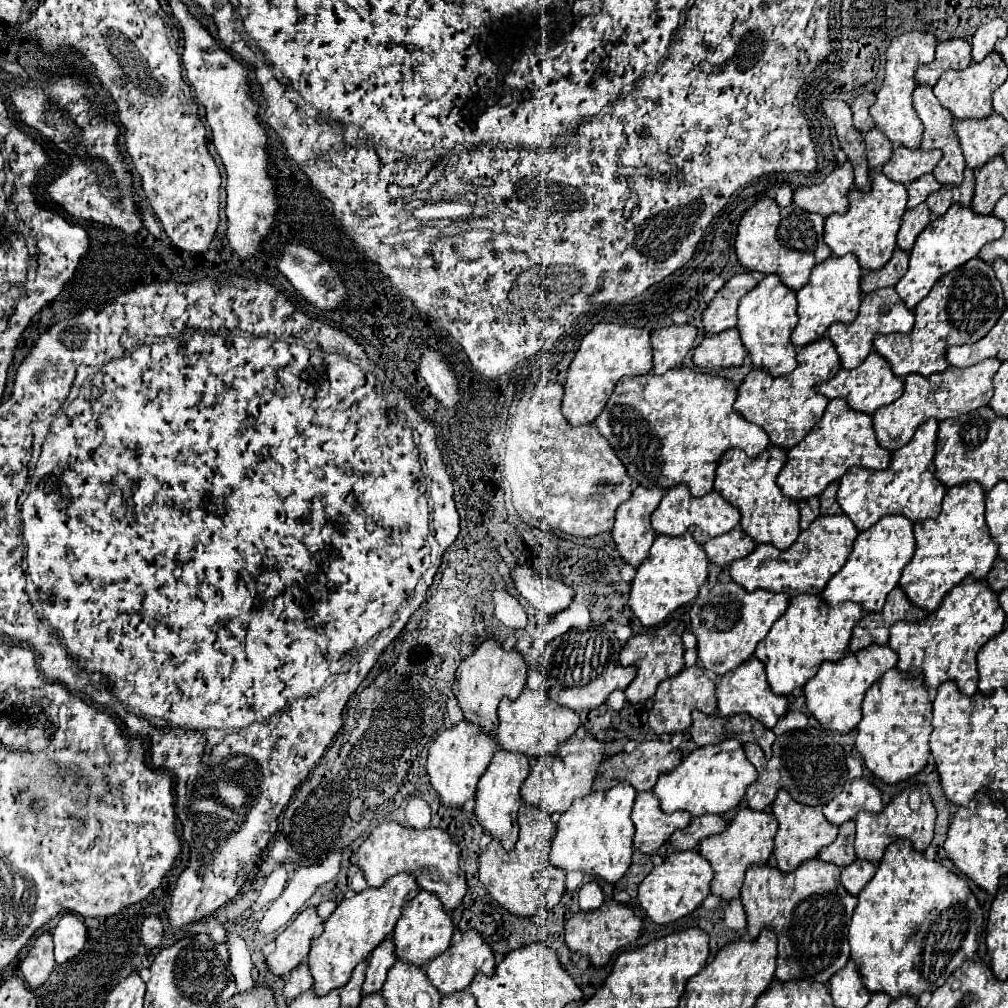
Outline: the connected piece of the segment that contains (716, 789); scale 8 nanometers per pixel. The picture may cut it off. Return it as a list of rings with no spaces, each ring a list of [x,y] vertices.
[[[729,737],[717,745],[705,745],[693,749],[687,757],[683,757],[683,761],[673,771],[659,775],[653,793],[657,795],[661,809],[665,813],[685,809],[693,817],[699,817],[703,813],[723,815],[725,811],[739,805],[747,785],[751,785],[755,779],[757,779],[757,771],[749,763],[741,741]]]

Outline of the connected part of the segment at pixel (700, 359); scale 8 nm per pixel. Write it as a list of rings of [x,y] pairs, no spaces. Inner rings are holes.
[[[737,327],[727,329],[725,333],[709,335],[701,341],[701,345],[693,353],[693,363],[705,369],[721,369],[721,367],[739,367],[749,357],[745,351]]]

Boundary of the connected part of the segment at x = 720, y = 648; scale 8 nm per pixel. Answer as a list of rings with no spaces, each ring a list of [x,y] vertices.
[[[735,581],[715,585],[705,597],[697,597],[691,605],[691,631],[697,637],[699,661],[707,671],[715,675],[725,675],[727,671],[735,669],[743,661],[747,661],[755,647],[765,635],[769,633],[771,625],[785,613],[789,605],[789,595],[771,593],[765,589],[745,591]]]

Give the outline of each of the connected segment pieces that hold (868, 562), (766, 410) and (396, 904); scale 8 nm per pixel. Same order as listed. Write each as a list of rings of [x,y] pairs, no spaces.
[[[885,515],[873,527],[859,533],[847,563],[827,583],[821,597],[829,605],[837,605],[843,601],[855,601],[855,603],[861,603],[867,613],[881,611],[889,591],[897,587],[903,567],[913,559],[913,551],[915,551],[913,523],[909,523],[905,515]]]
[[[821,337],[819,341],[801,347],[797,353],[797,361],[799,367],[793,373],[781,375],[777,379],[769,377],[767,371],[757,371],[757,369],[749,371],[739,387],[739,395],[735,401],[735,411],[739,411],[747,421],[753,421],[755,425],[763,427],[771,443],[783,449],[795,447],[823,417],[829,399],[817,393],[815,385],[829,381],[841,369],[839,355],[829,337]]]
[[[397,873],[387,879],[381,887],[367,887],[355,893],[349,899],[343,899],[331,917],[325,921],[325,931],[321,937],[313,939],[309,951],[309,969],[315,979],[315,993],[325,995],[335,987],[343,987],[355,969],[355,965],[369,957],[369,953],[395,929],[397,919],[401,917],[401,907],[419,893],[417,881],[413,875]]]

